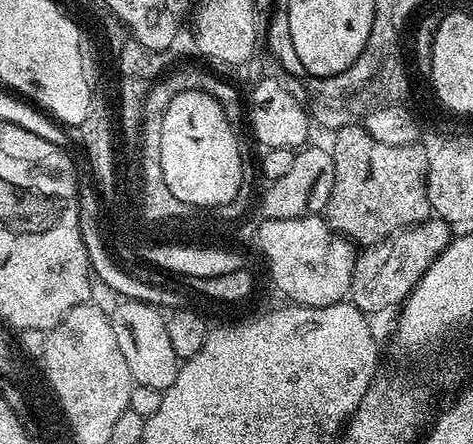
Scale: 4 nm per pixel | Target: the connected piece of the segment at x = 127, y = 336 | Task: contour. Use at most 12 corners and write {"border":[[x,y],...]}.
{"border":[[120,301],[111,330],[134,384],[164,392],[179,361],[155,304]]}

